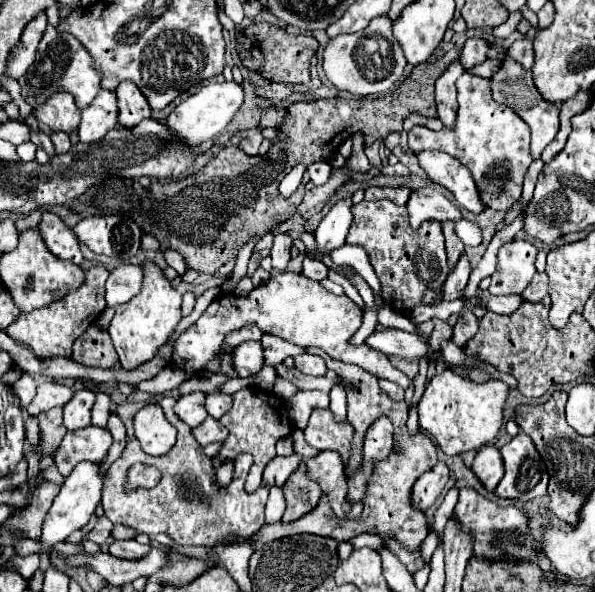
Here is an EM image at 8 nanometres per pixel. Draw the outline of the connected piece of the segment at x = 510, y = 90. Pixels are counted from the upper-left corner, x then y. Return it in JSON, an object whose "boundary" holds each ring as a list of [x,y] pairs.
{"boundary":[[[509,57],[503,61],[501,69],[491,77],[491,87],[493,87],[493,99],[497,103],[511,107],[531,127],[531,135],[533,135],[531,155],[533,155],[533,159],[537,159],[541,155],[541,151],[549,145],[549,141],[553,141],[553,137],[559,131],[559,105],[551,105],[549,101],[543,101],[541,93],[535,89],[531,73],[525,71],[519,63],[515,63]]]}

